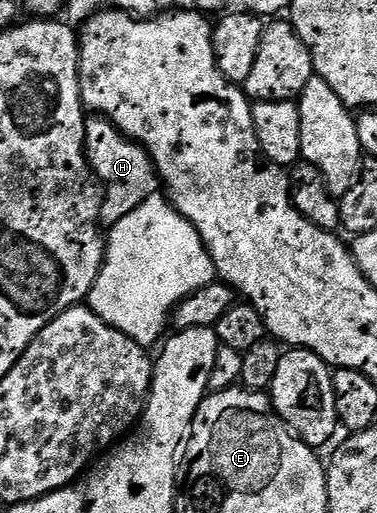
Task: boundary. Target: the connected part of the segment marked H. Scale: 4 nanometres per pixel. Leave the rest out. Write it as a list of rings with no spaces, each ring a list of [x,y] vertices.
[[[89,114],[85,118],[84,128],[84,151],[88,155],[88,166],[102,188],[100,222],[105,228],[110,229],[115,223],[122,221],[122,217],[134,213],[147,199],[153,198],[159,192],[156,190],[161,190],[162,184],[145,147],[141,147],[132,139],[127,139],[104,116]]]

